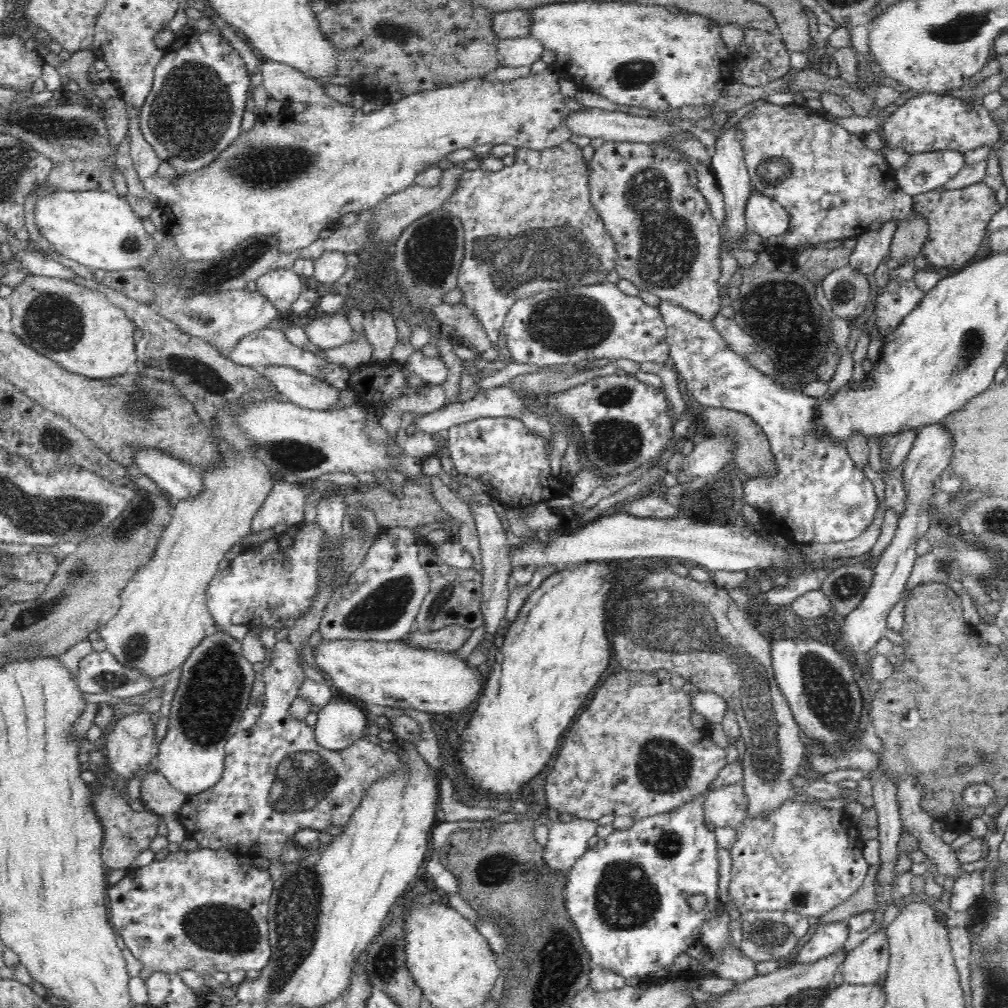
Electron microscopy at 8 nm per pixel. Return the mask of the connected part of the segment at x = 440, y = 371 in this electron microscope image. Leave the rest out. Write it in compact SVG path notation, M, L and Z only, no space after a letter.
M413 352L410 355L404 364L404 370L412 376L418 376L424 384L428 385L441 385L448 375L442 357L428 357L419 352Z

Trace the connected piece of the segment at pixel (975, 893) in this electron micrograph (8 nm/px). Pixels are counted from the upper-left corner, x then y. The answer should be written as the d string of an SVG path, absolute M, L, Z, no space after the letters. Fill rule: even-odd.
M968 872L956 880L951 889L950 908L954 912L966 912L970 907L982 899L983 877L982 872Z

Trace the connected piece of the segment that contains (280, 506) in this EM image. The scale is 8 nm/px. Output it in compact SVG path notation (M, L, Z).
M277 476L270 494L254 515L251 531L273 529L281 523L288 527L299 523L303 520L306 499L304 482L288 482Z

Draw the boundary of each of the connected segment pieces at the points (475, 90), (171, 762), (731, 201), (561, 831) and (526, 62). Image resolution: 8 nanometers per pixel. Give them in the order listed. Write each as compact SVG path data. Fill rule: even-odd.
M549 66L540 74L518 76L518 78L508 80L508 82L502 82L502 80L492 82L486 80L485 77L474 77L464 82L444 85L444 88L412 94L402 98L402 100L398 100L398 102L388 102L381 110L372 112L362 112L360 108L352 108L352 106L340 103L338 100L330 98L326 94L325 88L320 86L320 84L306 79L302 74L300 74L300 78L302 78L302 90L298 86L298 94L300 96L296 98L296 102L306 104L304 112L292 113L285 107L279 118L272 119L267 115L259 116L252 130L248 130L248 132L241 131L240 136L236 137L236 140L233 140L234 142L228 148L224 148L220 155L216 156L210 164L206 164L206 166L202 166L200 170L194 172L184 172L186 173L185 176L181 173L182 176L179 180L176 180L176 183L174 183L174 180L166 180L166 178L162 178L162 176L157 174L146 178L142 182L144 190L158 198L160 202L159 207L166 214L172 239L176 248L178 248L179 254L185 260L192 262L214 260L219 254L257 235L276 237L281 242L280 249L284 249L284 251L290 252L303 249L310 246L314 241L319 240L320 232L324 228L333 230L337 228L337 222L345 214L355 212L362 215L364 211L373 209L391 194L414 185L416 176L420 172L426 171L429 167L437 167L440 160L447 159L456 150L462 150L463 148L474 149L476 146L484 144L510 144L510 146L516 149L545 150L546 148L553 148L570 141L570 137L575 135L575 132L567 124L567 119L573 112L568 108L569 97L562 94L560 84L558 84L560 80L559 74L554 71L552 66Z
M214 628L205 631L202 643L186 659L180 667L181 676L171 705L168 730L158 752L158 770L168 782L185 795L195 795L210 790L220 782L224 774L227 740L241 728L242 713L252 692L256 672L252 664L244 657L241 650L242 642L234 640L228 632L214 633Z
M734 126L728 130L724 130L717 137L716 150L710 166L725 202L726 216L721 226L719 250L720 252L728 252L728 254L734 254L736 250L742 250L744 242L748 240L750 235L746 219L746 206L748 206L748 200L752 196L753 184L747 165L745 164L744 149L742 149L742 143L739 141L741 137L742 135L738 131L734 131Z
M572 819L549 823L549 838L543 855L550 867L557 872L570 870L571 866L588 851L588 840L597 834L598 821Z
M534 35L522 38L503 38L498 42L498 54L502 66L531 66L542 56L544 43Z

